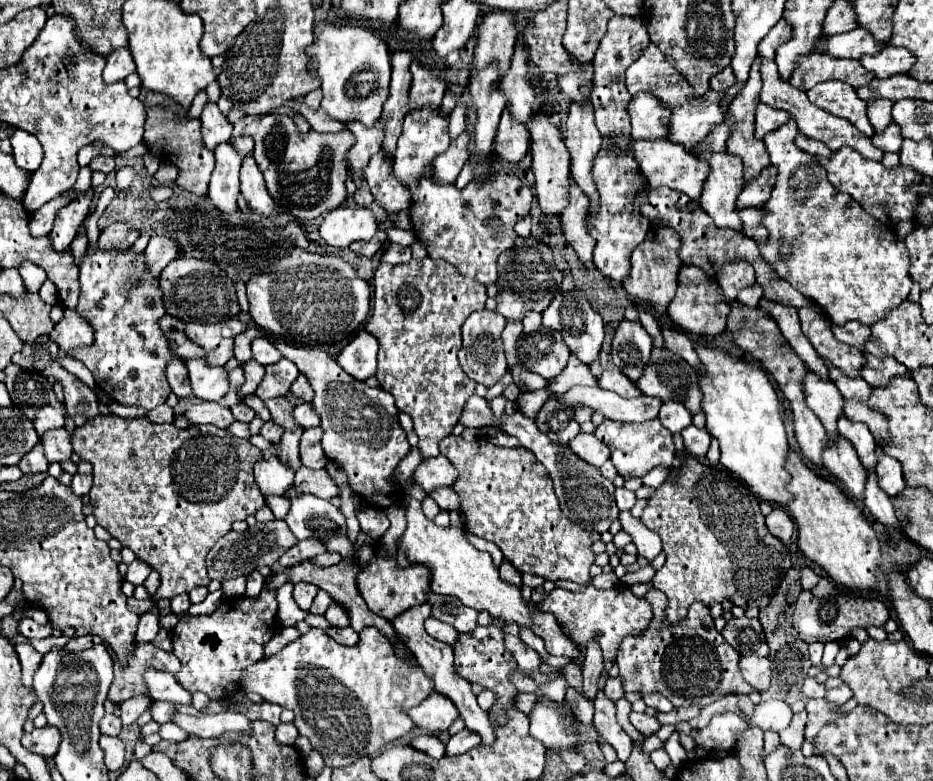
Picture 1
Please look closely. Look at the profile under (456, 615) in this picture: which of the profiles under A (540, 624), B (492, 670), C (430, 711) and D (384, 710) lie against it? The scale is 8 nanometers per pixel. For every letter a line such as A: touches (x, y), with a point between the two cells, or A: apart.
A: touches (457, 599)
B: touches (468, 631)
C: apart
D: apart

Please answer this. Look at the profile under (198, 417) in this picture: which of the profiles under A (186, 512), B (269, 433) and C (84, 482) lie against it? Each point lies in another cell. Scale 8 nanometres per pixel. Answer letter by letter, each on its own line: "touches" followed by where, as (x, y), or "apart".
A: touches (210, 423)
B: apart
C: apart

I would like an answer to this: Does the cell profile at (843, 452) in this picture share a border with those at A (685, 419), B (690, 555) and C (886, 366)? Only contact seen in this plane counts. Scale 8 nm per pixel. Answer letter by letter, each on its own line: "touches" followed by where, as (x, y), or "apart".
A: apart
B: apart
C: apart

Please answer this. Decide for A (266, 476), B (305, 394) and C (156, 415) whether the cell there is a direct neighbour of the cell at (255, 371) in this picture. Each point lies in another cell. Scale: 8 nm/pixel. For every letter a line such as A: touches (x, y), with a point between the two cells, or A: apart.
A: apart
B: apart
C: apart

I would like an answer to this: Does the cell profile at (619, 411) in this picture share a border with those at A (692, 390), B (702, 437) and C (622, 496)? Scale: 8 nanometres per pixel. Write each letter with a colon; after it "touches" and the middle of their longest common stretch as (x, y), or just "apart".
A: touches (653, 397)
B: apart
C: apart

